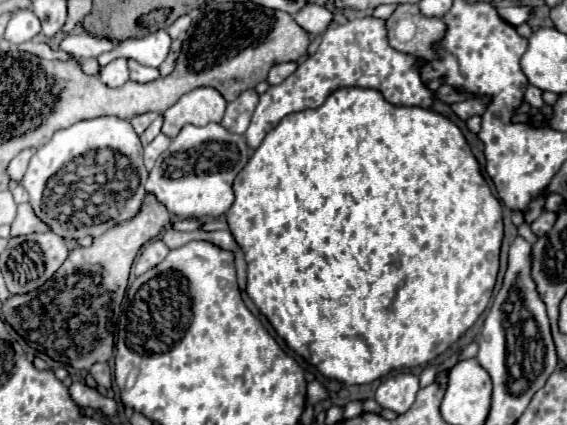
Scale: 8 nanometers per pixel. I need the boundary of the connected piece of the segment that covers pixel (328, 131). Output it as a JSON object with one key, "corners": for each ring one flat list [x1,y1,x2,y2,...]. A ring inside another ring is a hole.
{"corners":[[340,88,330,94,320,108,300,110,284,116,280,124,266,134,260,148,256,148,244,170,236,176,234,194,236,200,226,216,230,232,248,262,246,292,258,310,270,320,278,336,284,338,294,352,300,356,316,352,316,368,326,378,334,378,348,386,370,384,378,378,384,378,388,372,392,372,392,368,398,370,428,364,446,352,478,320,490,302,504,238,502,208,492,196,490,186,484,180,460,128,434,110,394,106,386,102,378,90]]}

